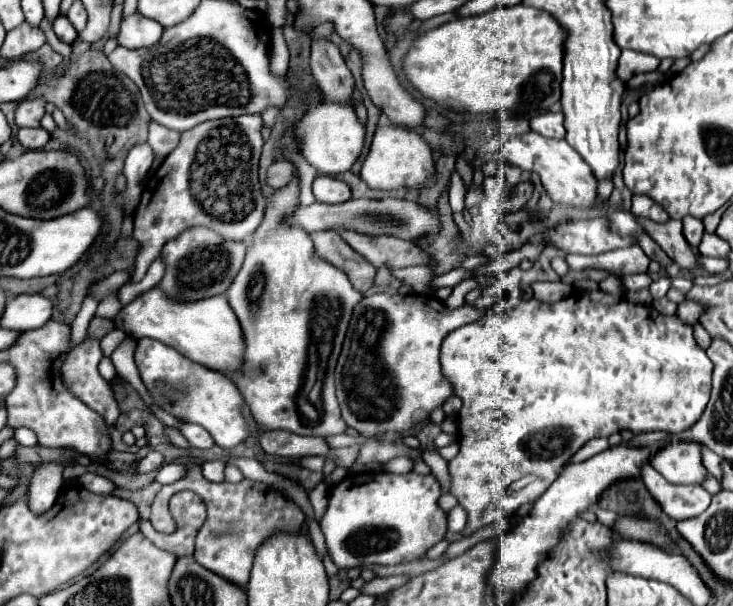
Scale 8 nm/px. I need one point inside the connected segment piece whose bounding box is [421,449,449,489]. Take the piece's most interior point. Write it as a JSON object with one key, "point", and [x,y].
{"point":[438,465]}

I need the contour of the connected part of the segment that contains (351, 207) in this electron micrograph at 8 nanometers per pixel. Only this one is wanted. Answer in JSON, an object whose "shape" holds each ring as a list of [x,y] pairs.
{"shape":[[[357,199],[339,203],[339,205],[325,205],[325,203],[311,203],[309,207],[299,205],[293,215],[289,217],[289,225],[293,227],[301,227],[305,231],[325,231],[325,229],[353,229],[357,233],[365,233],[365,235],[395,235],[399,239],[407,239],[413,241],[417,237],[429,235],[429,233],[437,233],[439,231],[439,223],[435,219],[435,215],[431,215],[427,209],[423,209],[417,203],[411,201],[403,201],[403,199],[367,199],[363,203],[357,203]]]}

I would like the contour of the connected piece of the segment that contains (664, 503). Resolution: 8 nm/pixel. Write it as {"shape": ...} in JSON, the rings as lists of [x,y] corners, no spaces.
{"shape":[[[651,465],[643,467],[643,483],[649,489],[651,497],[661,505],[663,513],[675,521],[697,517],[711,503],[711,493],[705,491],[701,485],[669,483]]]}

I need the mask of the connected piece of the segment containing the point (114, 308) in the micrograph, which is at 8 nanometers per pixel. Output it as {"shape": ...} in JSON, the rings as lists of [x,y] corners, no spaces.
{"shape":[[[111,293],[109,297],[105,297],[105,299],[99,303],[99,307],[97,307],[97,311],[95,311],[95,317],[111,319],[111,321],[113,321],[113,317],[115,317],[119,311],[121,311],[121,303],[119,303],[119,299],[117,299],[117,293]]]}

